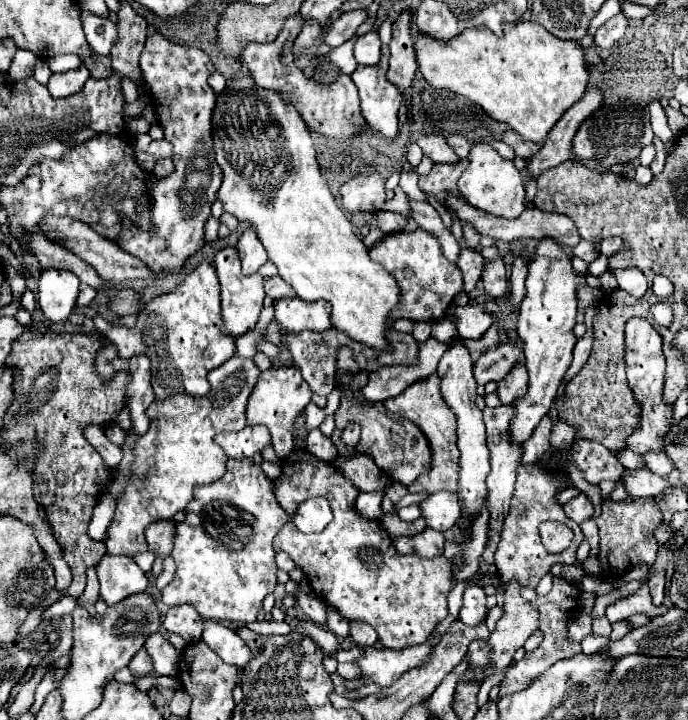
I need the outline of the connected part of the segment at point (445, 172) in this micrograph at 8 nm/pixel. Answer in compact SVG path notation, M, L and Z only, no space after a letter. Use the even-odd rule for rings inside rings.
M460 159L458 165L446 165L446 163L438 163L432 167L432 171L424 177L420 177L420 189L432 197L436 197L438 203L446 205L446 195L460 195L458 187L456 187L456 175L462 175L462 171L470 165L470 159Z

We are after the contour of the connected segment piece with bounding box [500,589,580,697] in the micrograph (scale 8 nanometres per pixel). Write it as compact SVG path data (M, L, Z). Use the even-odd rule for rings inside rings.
M552 589L552 593L548 595L548 603L546 605L540 605L540 597L536 597L530 603L540 611L540 627L538 629L544 633L544 641L542 641L542 645L536 651L526 653L526 657L522 661L514 663L508 669L506 677L500 683L500 697L530 687L530 683L543 673L544 669L552 667L559 660L570 659L580 653L580 643L568 641L568 633L566 633L568 617L578 607L578 589Z

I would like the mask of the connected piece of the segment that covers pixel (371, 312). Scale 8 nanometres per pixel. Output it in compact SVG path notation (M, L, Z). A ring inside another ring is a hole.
M250 77L230 79L216 101L212 135L216 161L224 173L218 189L218 199L222 201L224 211L232 213L238 221L248 219L256 227L270 261L278 267L278 275L294 287L302 301L326 299L332 305L332 329L346 333L350 339L366 347L382 351L390 349L390 341L386 339L390 325L386 319L392 307L398 305L398 283L380 263L374 263L368 257L368 247L362 243L362 237L356 233L348 215L338 207L336 197L330 193L328 183L320 173L316 151L300 113L278 93L256 87Z

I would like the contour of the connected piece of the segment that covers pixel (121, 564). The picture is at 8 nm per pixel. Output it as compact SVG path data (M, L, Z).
M104 553L96 565L100 579L100 597L108 605L116 605L132 593L148 587L148 573L144 573L132 557Z

